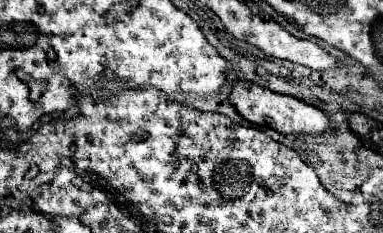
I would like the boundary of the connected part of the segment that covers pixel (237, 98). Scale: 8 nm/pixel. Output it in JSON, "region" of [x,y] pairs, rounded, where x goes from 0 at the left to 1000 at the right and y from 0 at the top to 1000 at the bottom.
{"region":[[[627,348],[611,365],[611,391],[601,399],[601,442],[621,468],[621,485],[653,519],[653,528],[668,528],[668,536],[689,536],[689,545],[705,545],[726,571],[789,571],[789,579],[841,579],[841,571],[856,571],[862,562],[862,511],[856,494],[820,459],[820,451],[804,451],[762,408],[726,408],[705,382],[689,382],[679,365],[663,365],[663,356],[642,356],[642,348]]]}

